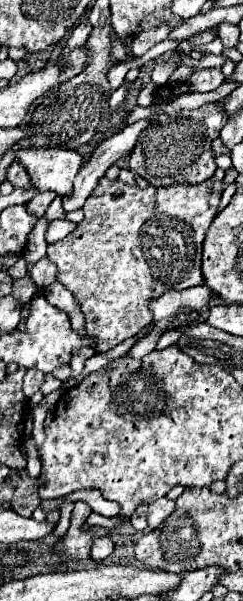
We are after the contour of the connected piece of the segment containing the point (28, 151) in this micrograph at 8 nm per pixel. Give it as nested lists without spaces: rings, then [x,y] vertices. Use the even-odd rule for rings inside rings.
[[[19,148],[17,162],[31,176],[37,192],[55,192],[69,196],[73,192],[73,176],[83,166],[83,158],[75,150],[63,148]]]

